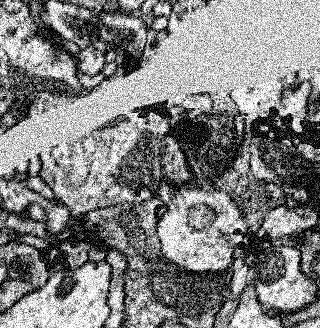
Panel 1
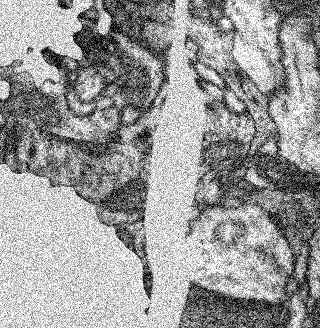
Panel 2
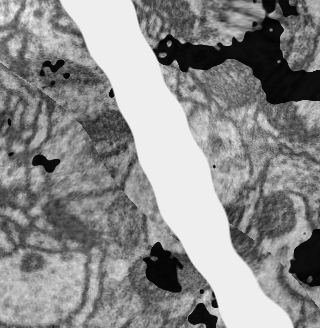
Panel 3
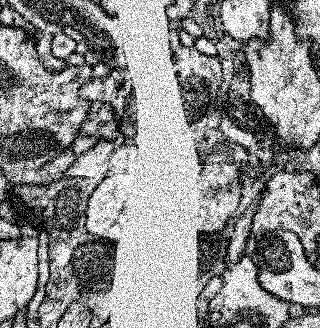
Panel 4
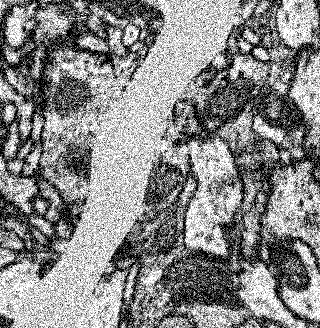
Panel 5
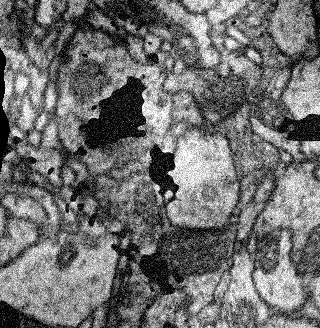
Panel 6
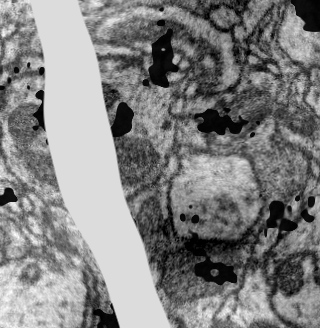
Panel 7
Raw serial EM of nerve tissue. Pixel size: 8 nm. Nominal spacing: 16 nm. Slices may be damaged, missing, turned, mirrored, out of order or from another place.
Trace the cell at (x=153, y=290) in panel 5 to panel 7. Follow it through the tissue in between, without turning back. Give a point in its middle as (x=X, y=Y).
(x=195, y=282)

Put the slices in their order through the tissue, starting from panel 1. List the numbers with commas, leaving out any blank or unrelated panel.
1, 2, 3, 4, 5, 6, 7

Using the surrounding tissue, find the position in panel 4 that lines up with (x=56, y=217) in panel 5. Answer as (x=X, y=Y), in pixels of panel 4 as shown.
(x=1, y=198)

